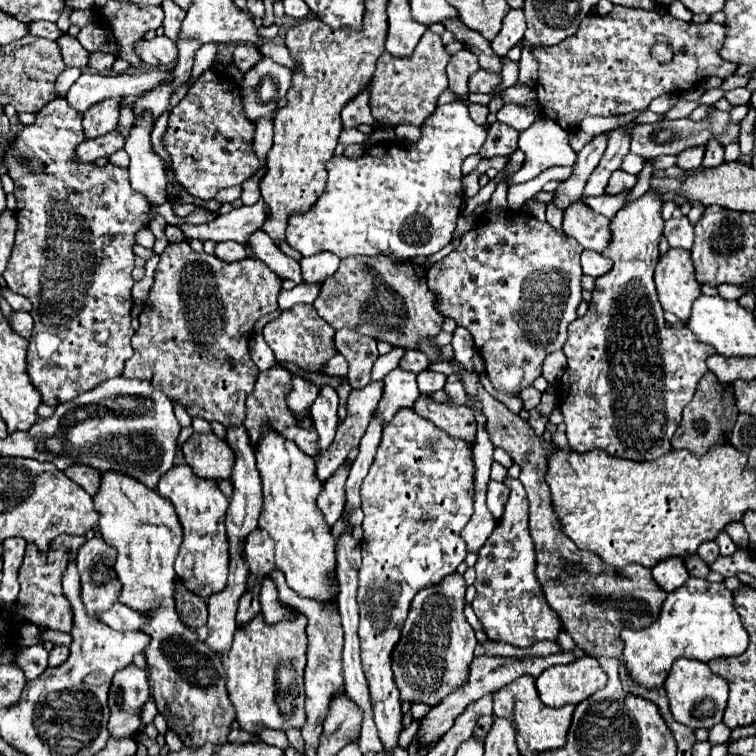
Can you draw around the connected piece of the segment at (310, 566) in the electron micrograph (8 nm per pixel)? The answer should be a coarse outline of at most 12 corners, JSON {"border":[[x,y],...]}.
{"border":[[268,421],[258,525],[300,597],[326,603],[336,545],[314,457]]}

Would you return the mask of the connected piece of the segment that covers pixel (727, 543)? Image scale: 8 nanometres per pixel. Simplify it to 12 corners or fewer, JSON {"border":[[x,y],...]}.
{"border":[[726,531],[716,537],[722,555],[732,555],[736,551],[734,541]]}

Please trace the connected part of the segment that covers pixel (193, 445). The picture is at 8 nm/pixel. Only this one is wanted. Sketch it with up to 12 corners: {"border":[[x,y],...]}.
{"border":[[194,433],[184,459],[198,477],[230,479],[234,451]]}

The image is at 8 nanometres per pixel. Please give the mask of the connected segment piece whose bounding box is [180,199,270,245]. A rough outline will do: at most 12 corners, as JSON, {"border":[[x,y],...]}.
{"border":[[264,199],[218,215],[180,225],[186,239],[230,239],[244,245],[266,223]]}

